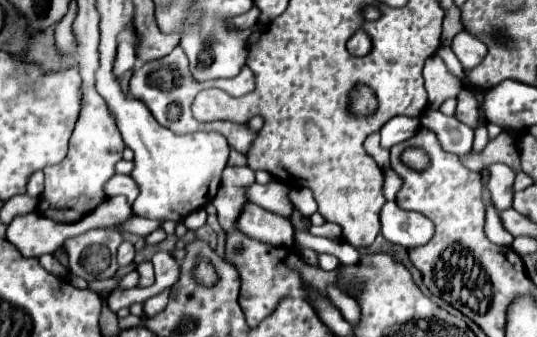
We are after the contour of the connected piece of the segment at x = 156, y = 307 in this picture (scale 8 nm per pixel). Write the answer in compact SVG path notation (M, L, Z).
M165 289L163 293L147 299L147 301L145 301L145 315L147 315L147 317L153 317L153 315L161 313L161 311L167 307L169 295L171 295L171 289Z

